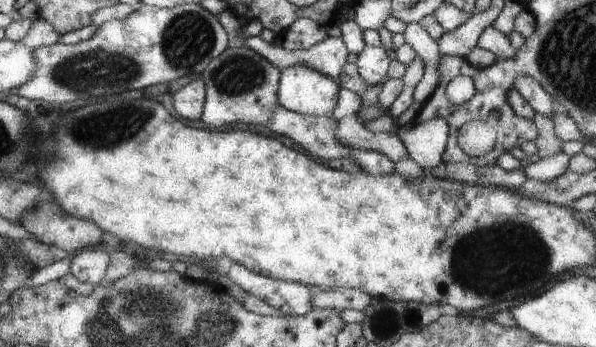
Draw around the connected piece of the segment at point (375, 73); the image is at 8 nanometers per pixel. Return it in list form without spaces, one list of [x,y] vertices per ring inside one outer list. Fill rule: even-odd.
[[[365,45],[363,50],[357,54],[357,62],[355,66],[361,80],[367,86],[376,86],[381,84],[387,73],[389,59],[385,54],[385,50],[381,47],[372,47]]]

